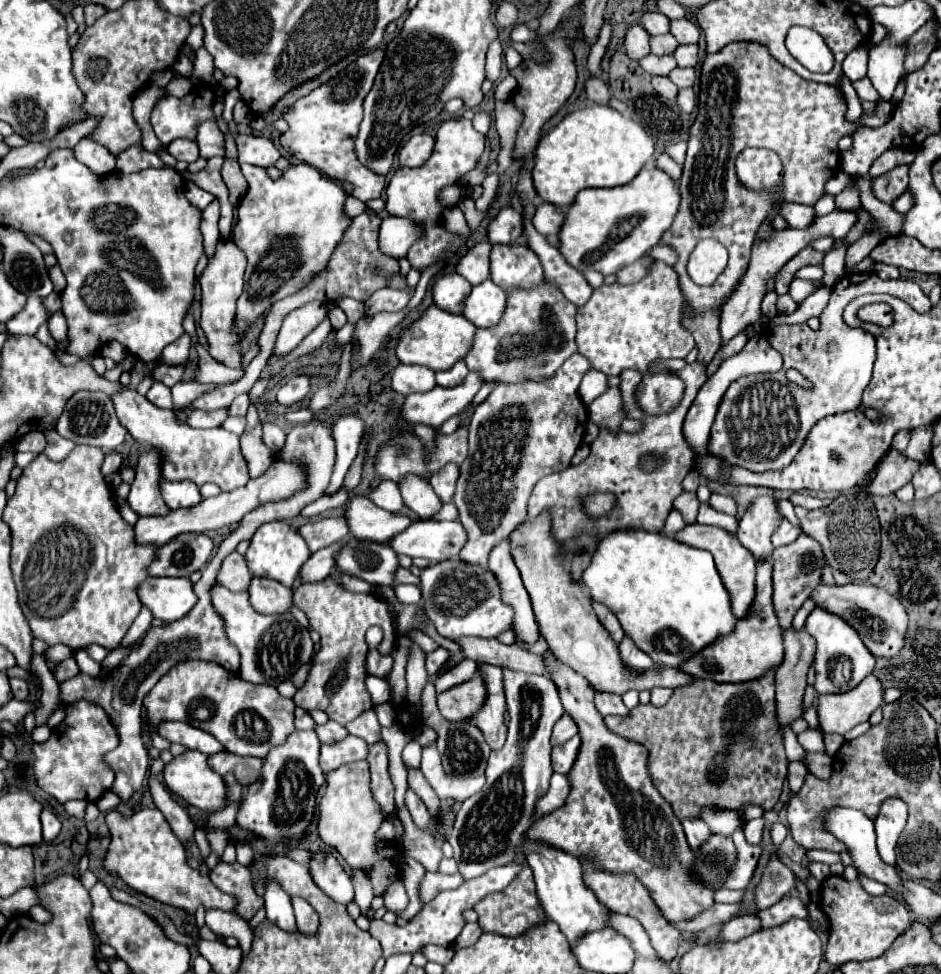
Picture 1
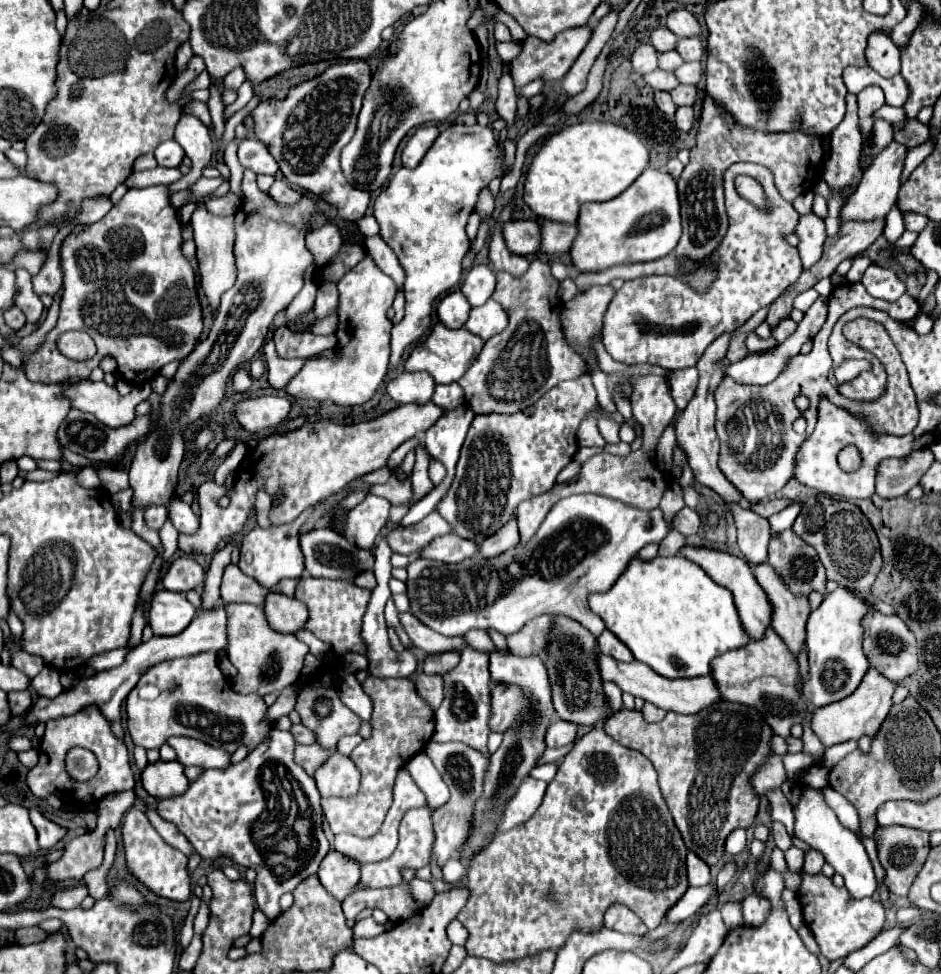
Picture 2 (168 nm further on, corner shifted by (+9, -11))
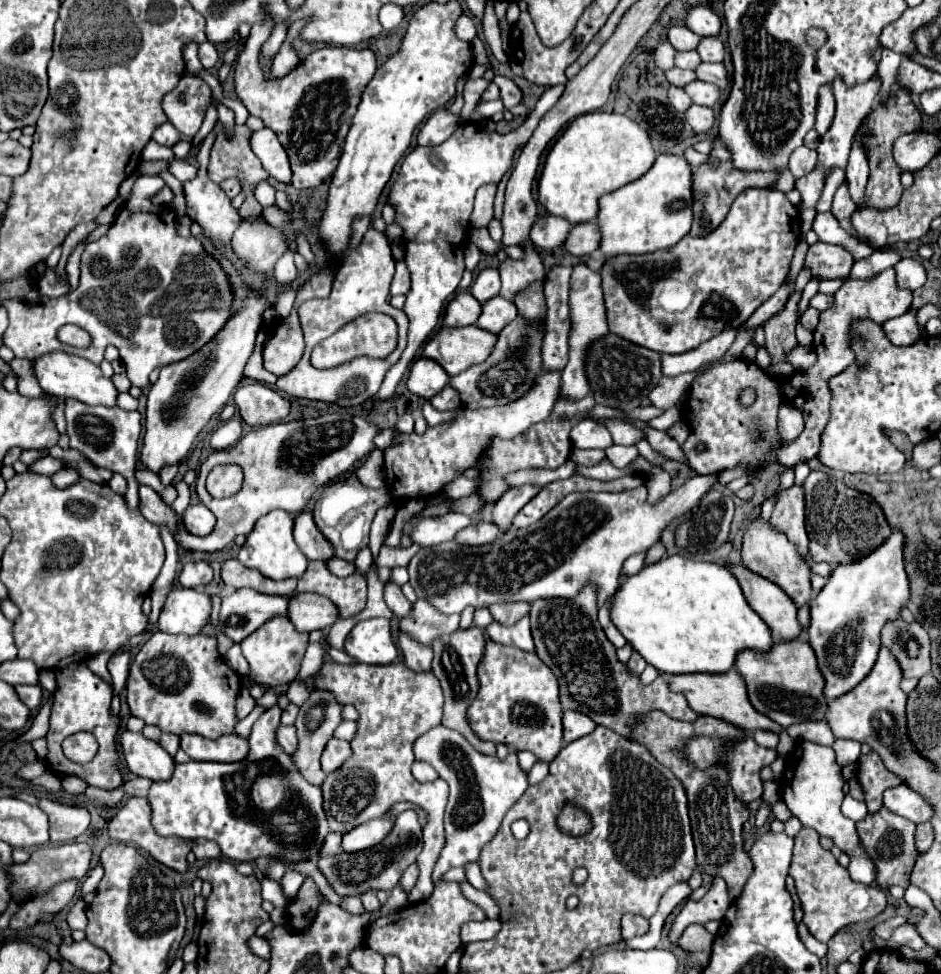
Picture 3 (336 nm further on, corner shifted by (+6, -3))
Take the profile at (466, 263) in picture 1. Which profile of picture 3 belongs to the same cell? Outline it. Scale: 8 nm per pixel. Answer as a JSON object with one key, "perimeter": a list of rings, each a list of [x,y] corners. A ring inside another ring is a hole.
{"perimeter":[[[495,268],[481,270],[477,280],[471,286],[471,294],[479,302],[487,302],[487,300],[499,296],[499,290],[501,290],[501,280],[499,280],[499,272]]]}

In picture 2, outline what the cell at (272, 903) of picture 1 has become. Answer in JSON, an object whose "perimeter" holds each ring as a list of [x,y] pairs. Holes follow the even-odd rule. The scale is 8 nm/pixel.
{"perimeter":[[[272,728],[270,736],[260,746],[256,746],[240,764],[228,766],[224,770],[204,770],[204,774],[196,782],[190,782],[188,790],[182,796],[168,798],[158,804],[158,814],[164,820],[174,822],[202,858],[228,856],[236,864],[252,868],[256,872],[254,898],[268,920],[274,920],[282,914],[280,896],[292,892],[298,882],[302,882],[310,874],[316,874],[322,858],[330,850],[330,844],[322,832],[320,792],[314,778],[294,762],[294,748],[296,740],[290,732]]]}

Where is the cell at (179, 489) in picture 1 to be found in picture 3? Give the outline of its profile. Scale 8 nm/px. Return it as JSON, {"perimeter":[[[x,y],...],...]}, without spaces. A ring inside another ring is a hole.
{"perimeter":[[[203,504],[185,510],[185,528],[195,536],[207,536],[215,528],[215,516]]]}

